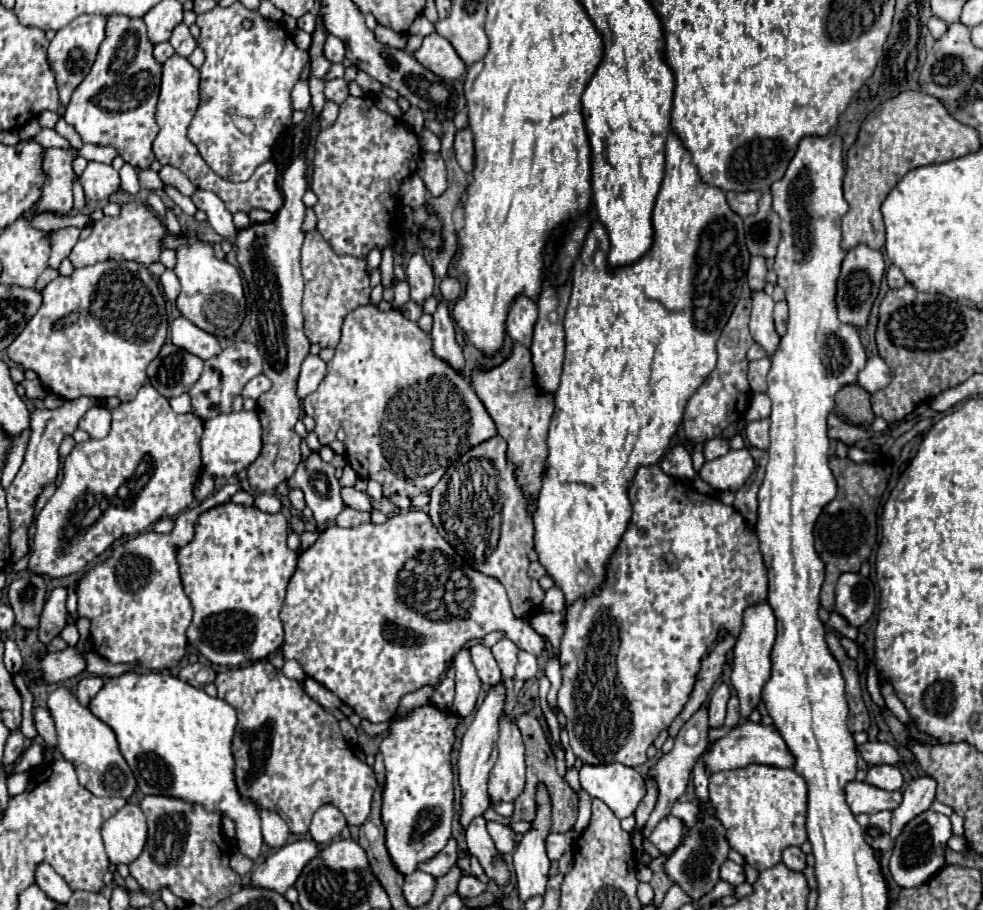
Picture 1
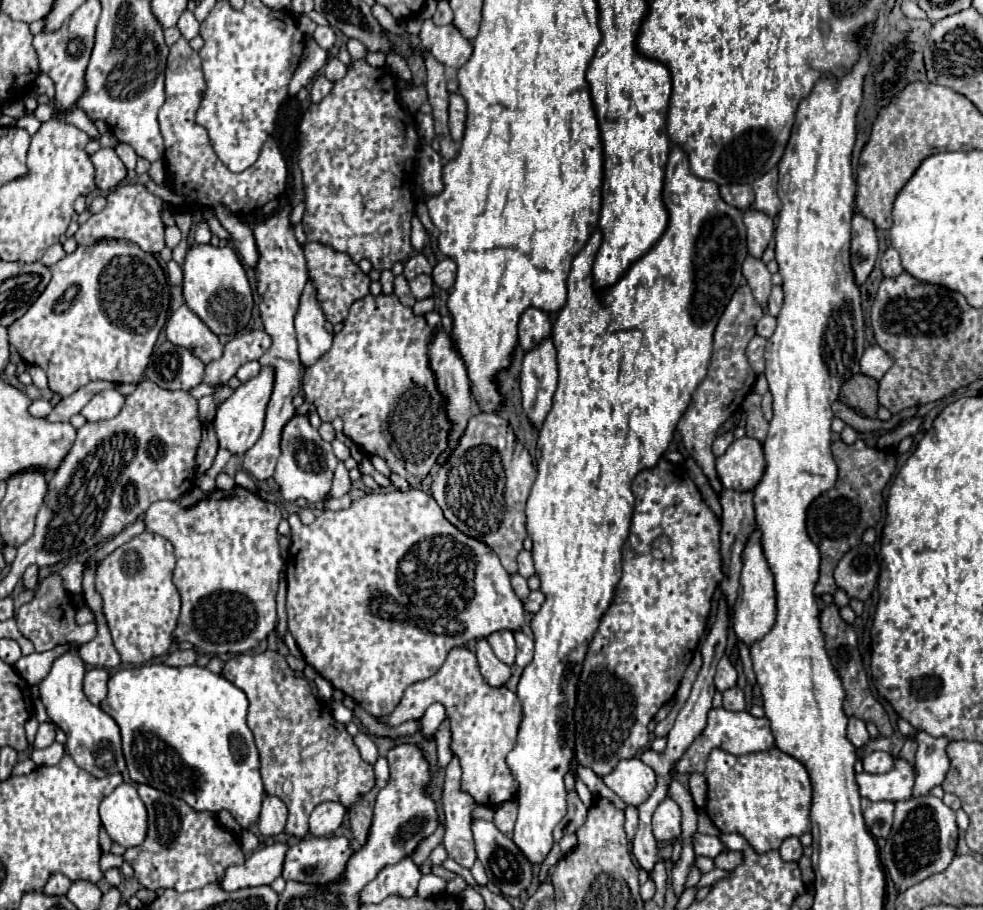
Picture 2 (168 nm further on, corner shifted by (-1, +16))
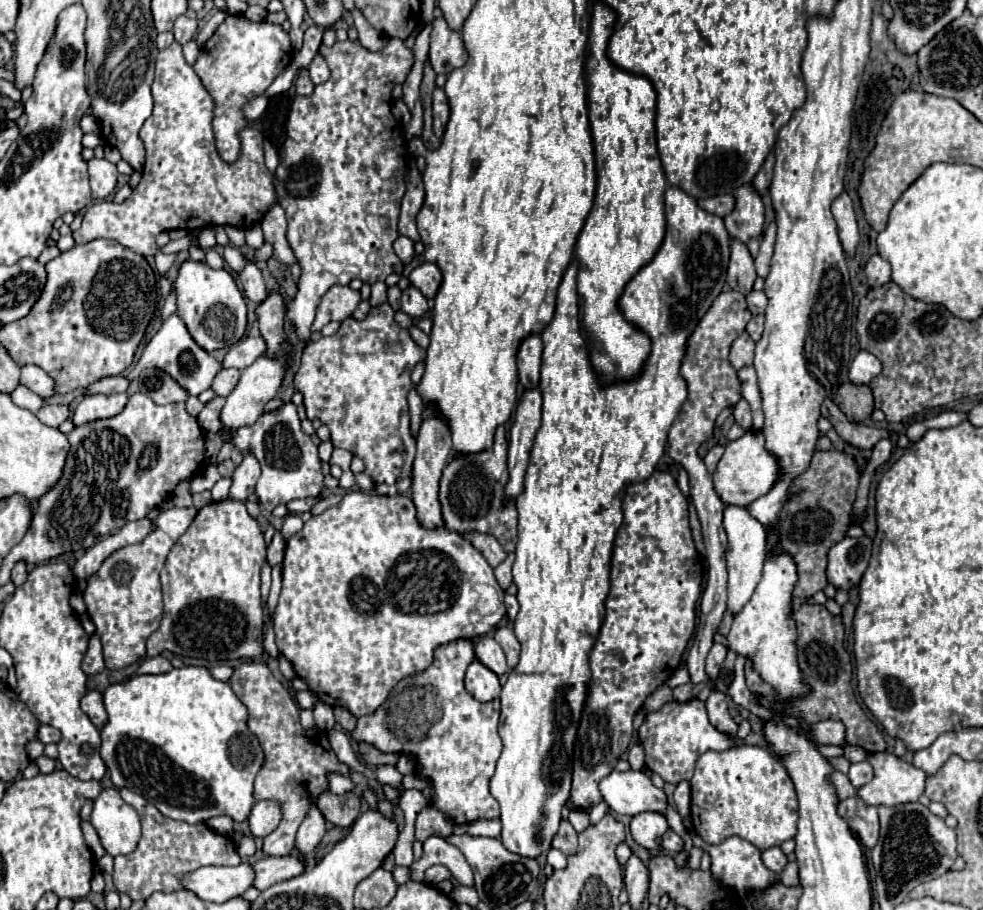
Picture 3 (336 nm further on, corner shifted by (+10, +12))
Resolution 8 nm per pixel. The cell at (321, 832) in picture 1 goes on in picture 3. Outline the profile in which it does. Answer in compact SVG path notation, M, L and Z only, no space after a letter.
M312 806L310 812L306 814L304 822L302 822L300 828L298 828L296 848L298 848L302 854L314 852L316 846L320 844L324 832L326 832L326 820L324 820L322 812L320 812L316 806Z

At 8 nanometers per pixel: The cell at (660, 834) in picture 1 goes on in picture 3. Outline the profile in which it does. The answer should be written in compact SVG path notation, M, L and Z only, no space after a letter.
M642 812L634 816L630 822L630 832L634 840L648 850L658 850L662 846L662 836L666 830L668 830L666 816L658 812Z

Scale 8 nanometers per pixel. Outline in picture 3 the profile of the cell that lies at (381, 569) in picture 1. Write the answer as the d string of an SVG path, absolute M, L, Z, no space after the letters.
M362 490L348 492L340 504L328 508L320 516L312 516L308 522L304 522L304 528L290 536L284 550L284 562L282 562L282 592L276 606L274 616L274 632L276 632L276 646L280 654L284 654L290 664L294 666L296 674L308 684L308 690L322 702L326 702L326 696L332 700L332 704L348 708L356 718L376 712L392 692L392 688L404 680L406 676L414 676L424 672L432 660L434 650L442 644L450 644L460 638L478 638L482 634L492 632L498 622L506 616L504 606L505 591L498 586L494 572L490 564L484 560L484 556L458 532L452 532L444 526L438 528L424 528L416 516L416 506L412 500L404 494L396 496L380 496L380 494L364 494Z

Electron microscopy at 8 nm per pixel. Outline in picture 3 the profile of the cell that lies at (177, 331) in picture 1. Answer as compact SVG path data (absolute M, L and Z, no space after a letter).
M172 314L164 324L162 328L154 334L154 338L146 344L144 352L142 352L142 358L140 362L136 364L136 368L133 368L126 376L131 382L138 377L142 368L160 368L164 372L168 372L182 388L186 388L186 392L190 396L198 396L200 392L204 392L206 388L212 386L212 380L214 376L220 372L222 364L218 360L214 360L204 348L200 348L196 344L196 340L190 336L186 324L182 322L182 318L178 314Z

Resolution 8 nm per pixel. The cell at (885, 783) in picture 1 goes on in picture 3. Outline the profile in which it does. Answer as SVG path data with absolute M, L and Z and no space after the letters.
M862 760L862 762L856 762L856 764L850 764L850 772L848 772L848 778L852 782L854 788L860 788L864 784L868 784L872 780L874 772L872 772L872 766L868 760Z

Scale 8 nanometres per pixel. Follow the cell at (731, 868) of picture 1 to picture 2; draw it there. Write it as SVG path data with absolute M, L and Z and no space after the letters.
M695 832L693 836L693 852L697 856L709 856L709 858L715 858L719 852L723 852L723 844L717 836L705 836L705 834L699 834Z

